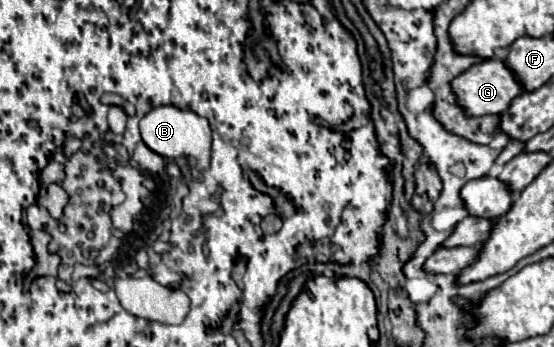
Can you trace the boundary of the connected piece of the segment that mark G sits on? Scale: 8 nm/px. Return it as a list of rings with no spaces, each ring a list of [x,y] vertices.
[[[485,60],[473,64],[467,72],[461,72],[451,82],[451,90],[455,94],[455,102],[459,104],[459,108],[463,108],[465,116],[485,116],[505,112],[513,102],[513,98],[523,92],[523,86],[515,80],[515,76],[503,64],[503,60]]]

